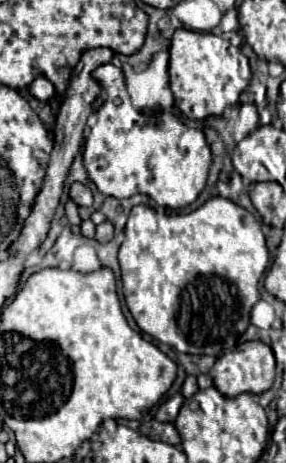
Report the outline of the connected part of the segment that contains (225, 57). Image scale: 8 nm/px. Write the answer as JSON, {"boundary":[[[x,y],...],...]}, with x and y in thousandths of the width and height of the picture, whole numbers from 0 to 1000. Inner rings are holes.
{"boundary":[[[615,65],[594,86],[594,190],[608,220],[650,255],[699,259],[769,251],[797,229],[832,220],[839,199],[867,186],[878,147],[839,104],[741,69]]]}

